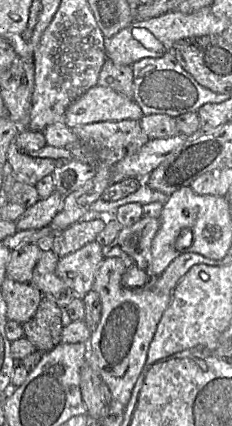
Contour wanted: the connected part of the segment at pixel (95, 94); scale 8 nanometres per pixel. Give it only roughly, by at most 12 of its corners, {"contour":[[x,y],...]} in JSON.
{"contour":[[100,85],[66,110],[64,123],[78,125],[140,120],[133,98]]}

